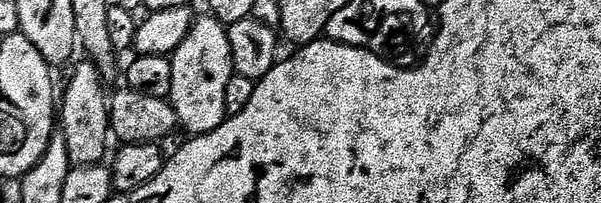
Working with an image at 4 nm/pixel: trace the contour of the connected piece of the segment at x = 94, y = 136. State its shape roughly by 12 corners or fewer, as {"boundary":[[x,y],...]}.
{"boundary":[[95,61],[62,90],[73,166],[104,162],[110,94]]}

